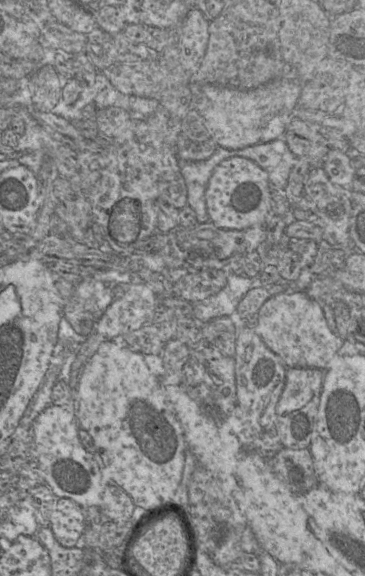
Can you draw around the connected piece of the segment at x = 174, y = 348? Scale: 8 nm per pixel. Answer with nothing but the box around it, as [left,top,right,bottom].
[160,339,191,387]

